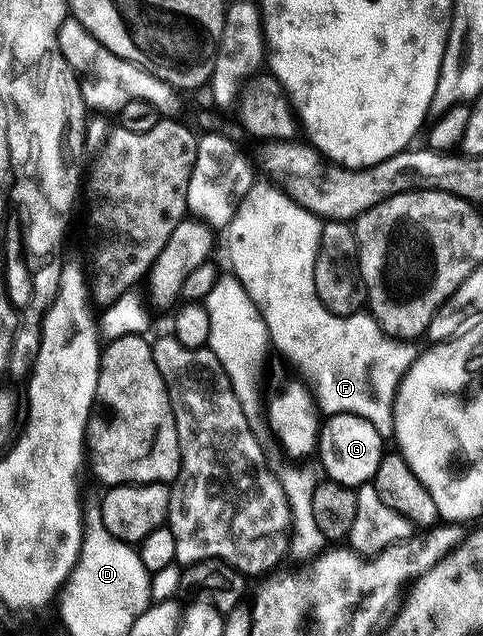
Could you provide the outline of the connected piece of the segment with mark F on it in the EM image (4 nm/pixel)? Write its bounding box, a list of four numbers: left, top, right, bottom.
[225,180,417,440]

